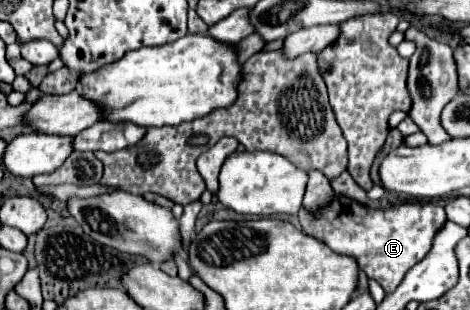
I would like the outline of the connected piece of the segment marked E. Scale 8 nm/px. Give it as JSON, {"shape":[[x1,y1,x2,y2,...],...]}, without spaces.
{"shape":[[344,196,334,198,318,218,312,218,304,208,300,208,298,218,306,234,318,238,338,254,356,258,360,270,366,272,368,278,378,280,386,292,394,290,406,272,430,252,434,234,438,234,448,220,444,208,438,204,416,202,398,204,388,210,370,210]]}

